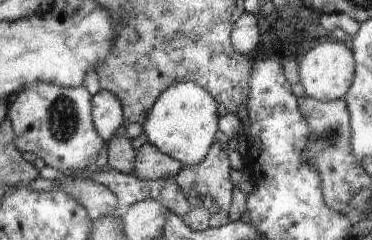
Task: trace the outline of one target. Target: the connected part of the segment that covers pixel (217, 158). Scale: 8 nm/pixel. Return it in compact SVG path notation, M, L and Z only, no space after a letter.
M220 142L215 143L209 150L209 154L200 165L185 166L177 174L175 180L180 183L184 178L192 178L192 184L206 182L204 190L216 200L216 206L220 206L224 212L229 212L232 198L232 182L230 182L230 164L228 154L224 152Z

